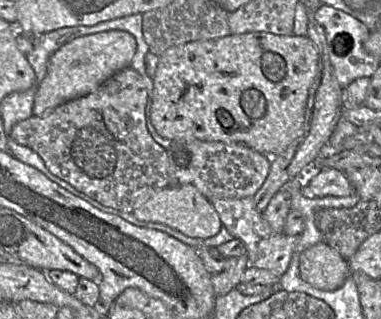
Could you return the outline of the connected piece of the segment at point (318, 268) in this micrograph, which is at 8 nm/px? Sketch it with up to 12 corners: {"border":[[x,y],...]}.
{"border":[[324,241],[301,253],[305,282],[323,291],[341,288],[348,260]]}

